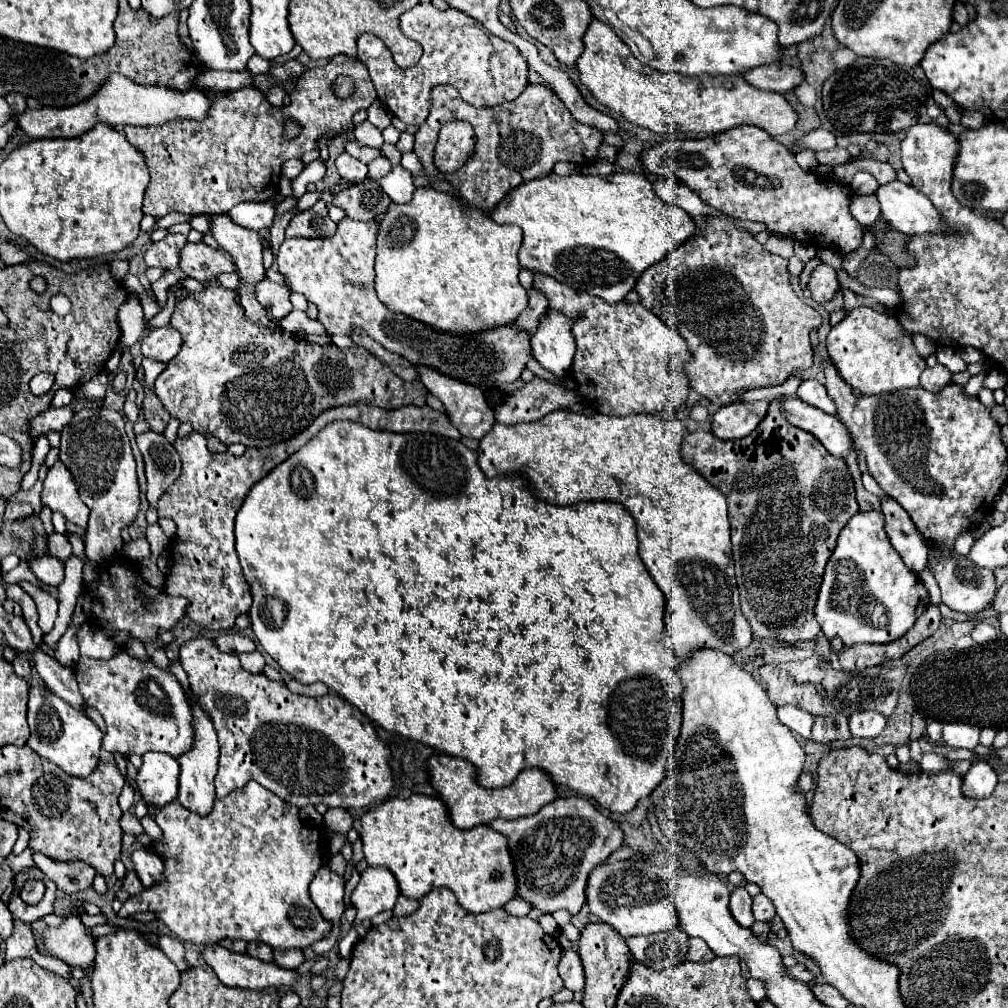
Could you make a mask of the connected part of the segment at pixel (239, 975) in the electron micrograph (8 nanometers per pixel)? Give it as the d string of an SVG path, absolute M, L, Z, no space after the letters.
M205 946L201 952L203 960L213 968L221 982L227 986L239 988L267 988L267 986L287 986L291 988L297 982L297 972L283 970L273 962L259 962L249 954L237 954L223 946Z

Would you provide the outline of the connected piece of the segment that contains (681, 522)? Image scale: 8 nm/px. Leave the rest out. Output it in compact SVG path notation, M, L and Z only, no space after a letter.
M555 410L539 420L523 424L493 424L479 442L479 468L487 478L521 474L539 500L555 506L577 504L581 500L605 500L625 506L637 524L639 556L655 584L665 594L665 624L679 660L697 648L719 648L735 654L751 642L751 626L741 614L735 584L727 502L719 488L711 486L693 466L681 460L681 440L687 434L679 420L659 420L651 414L607 416L575 414Z

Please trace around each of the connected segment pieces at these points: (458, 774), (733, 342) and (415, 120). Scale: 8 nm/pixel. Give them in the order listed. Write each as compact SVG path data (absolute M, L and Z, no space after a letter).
M431 754L427 758L427 770L431 776L431 786L439 792L439 798L447 806L449 820L455 828L473 828L479 824L489 824L495 818L523 818L539 812L547 802L557 798L555 784L543 774L543 770L523 770L511 786L503 788L481 788L475 782L475 770L467 760L453 758L449 754Z
M709 216L707 218L707 226L705 228L699 228L695 232L695 236L691 236L689 240L685 240L681 246L675 246L675 250L671 250L663 260L655 262L653 266L649 266L637 280L635 288L633 288L639 298L641 298L641 304L651 310L657 318L661 318L665 324L669 326L675 326L675 332L679 336L685 338L687 342L687 350L691 354L691 362L687 364L685 368L685 374L689 378L689 386L693 390L697 390L701 396L705 396L709 402L717 404L717 406L725 406L725 404L731 404L731 402L737 402L739 396L745 392L745 390L751 390L751 388L761 388L761 386L775 386L775 384L781 384L785 382L793 372L797 370L807 370L813 366L813 348L809 344L809 332L819 328L821 326L821 316L819 312L809 306L803 298L799 298L791 286L791 274L787 270L787 260L781 258L781 256L775 256L775 254L769 254L755 238L753 234L749 234L747 230L735 226L733 222L729 220L719 220L719 218L713 218Z
M417 4L415 8L411 8L409 12L403 12L401 14L401 30L407 38L415 40L417 44L421 44L423 48L423 56L421 60L415 64L415 68L399 68L395 62L393 62L393 56L391 52L385 48L385 44L381 40L377 40L375 36L371 34L361 34L357 38L357 48L359 48L359 54L357 58L367 66L369 70L369 76L371 76L371 82L377 90L377 96L379 100L405 124L415 124L415 126L421 126L429 114L429 98L431 98L431 88L435 84L453 84L461 98L471 104L471 106L477 106L477 108L491 108L491 106L497 106L501 102L507 102L507 100L513 100L517 98L523 88L527 86L527 76L529 76L529 64L527 60L523 58L523 54L519 52L517 46L513 46L511 42L507 40L501 40L497 38L495 34L483 30L479 26L479 22L475 22L471 16L455 10L455 8L447 8L447 10L437 10L433 8L431 4Z

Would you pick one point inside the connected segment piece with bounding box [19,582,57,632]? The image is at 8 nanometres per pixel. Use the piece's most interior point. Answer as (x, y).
(47, 605)

